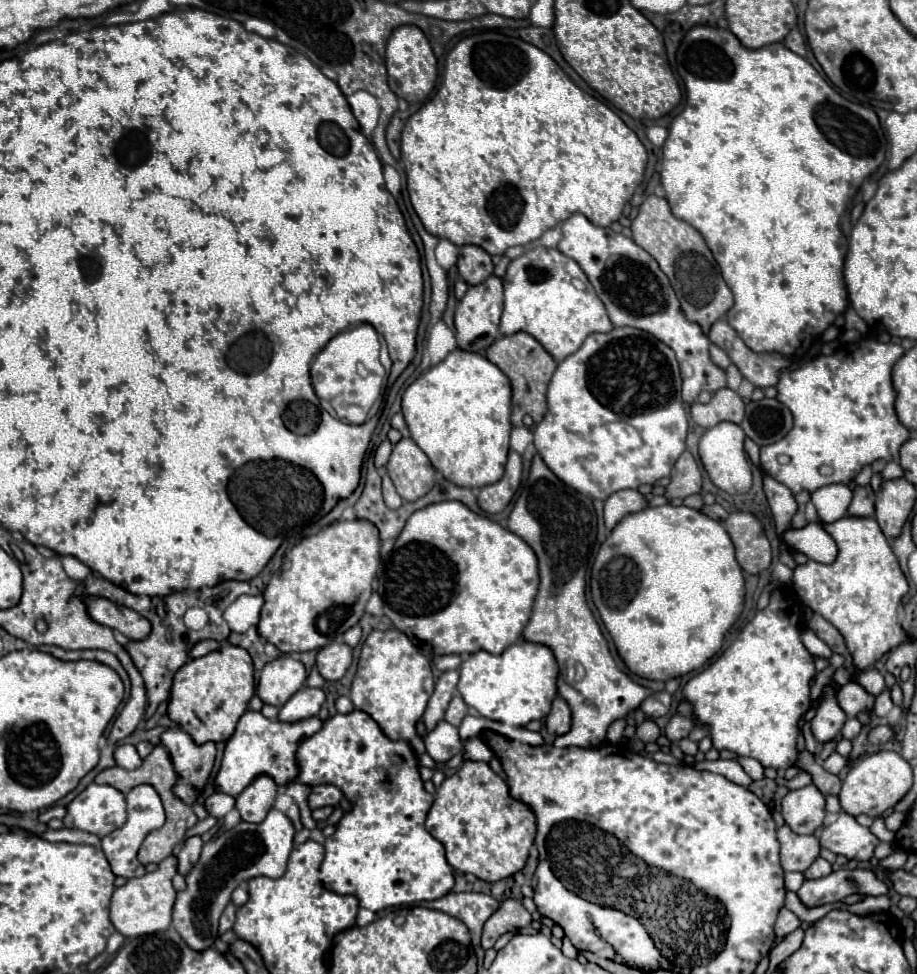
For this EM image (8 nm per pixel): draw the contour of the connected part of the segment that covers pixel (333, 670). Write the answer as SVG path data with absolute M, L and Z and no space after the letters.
M331 642L317 652L317 670L325 680L339 680L351 666L351 648L343 642Z

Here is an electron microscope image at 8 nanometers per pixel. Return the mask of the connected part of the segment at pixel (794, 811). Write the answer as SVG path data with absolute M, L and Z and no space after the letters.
M809 784L781 800L781 814L795 834L815 834L821 828L825 818L825 796L821 796L817 786Z

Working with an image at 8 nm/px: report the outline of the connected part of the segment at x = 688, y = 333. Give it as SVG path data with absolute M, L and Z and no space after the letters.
M573 214L561 224L563 238L557 250L573 258L581 270L587 274L597 296L607 308L607 314L615 326L641 328L669 348L675 350L681 376L683 376L683 400L695 402L699 390L719 390L725 388L725 370L719 368L709 356L709 338L697 322L691 322L681 312L677 294L673 292L669 278L661 272L657 260L637 246L631 238L613 232L611 228L601 228L591 224L583 214Z

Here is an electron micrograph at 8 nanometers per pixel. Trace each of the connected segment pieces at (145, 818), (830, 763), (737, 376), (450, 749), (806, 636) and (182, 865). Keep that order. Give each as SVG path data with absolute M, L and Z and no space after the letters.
M139 784L135 786L129 794L127 794L127 822L125 826L113 830L111 834L107 834L101 840L101 848L105 852L105 858L111 864L111 870L115 876L123 876L123 878L135 878L135 876L143 876L145 868L143 864L137 860L137 850L145 840L145 834L149 834L155 828L161 828L165 824L165 810L161 804L161 798L157 794L157 790L151 784Z
M835 752L835 754L831 754L831 756L825 760L825 770L831 772L831 774L839 774L839 772L843 770L845 762L847 762L847 760L845 760L841 754Z
M731 364L731 366L727 368L727 386L729 386L731 390L737 390L739 384L741 384L741 380L743 380L743 376L741 376L739 368L737 368L735 364Z
M441 720L431 732L427 732L423 742L425 742L427 754L439 764L451 760L463 748L463 742L459 738L457 728L451 726L449 722L445 722L445 720Z
M803 630L801 632L801 638L803 638L803 644L805 644L805 648L813 654L813 656L821 656L821 658L831 658L831 648L823 642L823 640L819 640L811 630Z
M191 836L185 840L177 860L179 860L179 872L185 876L193 866L195 862L199 860L199 854L201 854L201 846L203 846L203 840L201 836Z

